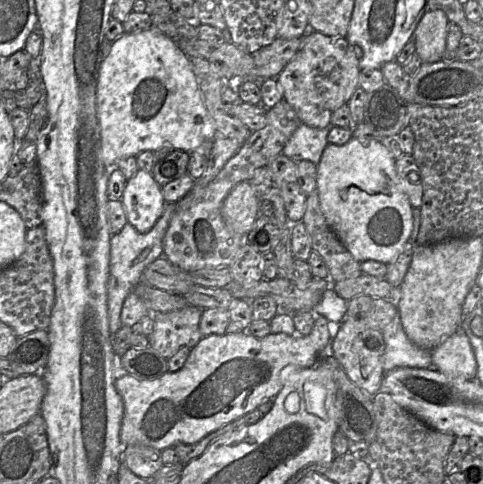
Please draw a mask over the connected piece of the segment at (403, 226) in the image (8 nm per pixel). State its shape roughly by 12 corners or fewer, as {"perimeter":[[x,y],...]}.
{"perimeter":[[378,140],[327,144],[326,222],[359,262],[389,264],[413,228]]}

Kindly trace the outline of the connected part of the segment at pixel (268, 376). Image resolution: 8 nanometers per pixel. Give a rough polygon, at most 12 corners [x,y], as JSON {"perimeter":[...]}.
{"perimeter":[[308,335],[203,336],[176,372],[115,379],[124,446],[195,444],[314,366]]}

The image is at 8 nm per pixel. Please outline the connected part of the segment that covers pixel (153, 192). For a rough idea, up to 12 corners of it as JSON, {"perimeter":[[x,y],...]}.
{"perimeter":[[139,169],[122,198],[128,224],[141,234],[166,202],[152,174]]}

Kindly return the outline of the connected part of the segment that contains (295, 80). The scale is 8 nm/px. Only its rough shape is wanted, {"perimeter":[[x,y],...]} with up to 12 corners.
{"perimeter":[[307,31],[275,78],[301,124],[331,127],[360,49]]}

